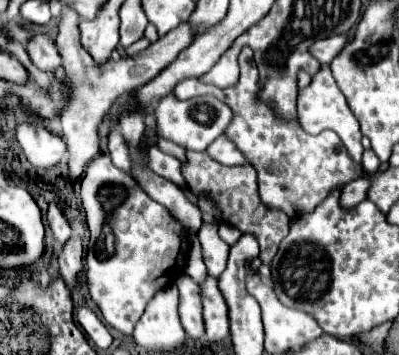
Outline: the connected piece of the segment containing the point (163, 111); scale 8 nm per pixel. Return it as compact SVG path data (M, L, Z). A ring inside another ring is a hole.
M169 94L163 100L159 100L157 108L153 110L153 118L155 118L155 130L153 130L155 138L171 140L183 146L185 150L203 152L217 136L223 134L225 126L231 120L231 110L229 106L225 106L223 102L217 102L217 98L211 98L211 96L189 98L189 100L179 102L173 94Z

